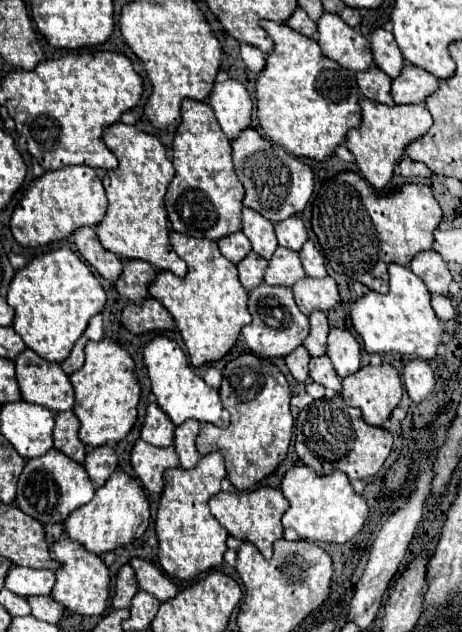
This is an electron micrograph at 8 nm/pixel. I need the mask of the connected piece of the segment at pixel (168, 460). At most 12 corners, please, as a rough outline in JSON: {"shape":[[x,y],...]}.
{"shape":[[137,440],[131,466],[151,494],[163,492],[163,474],[177,468],[173,446]]}

